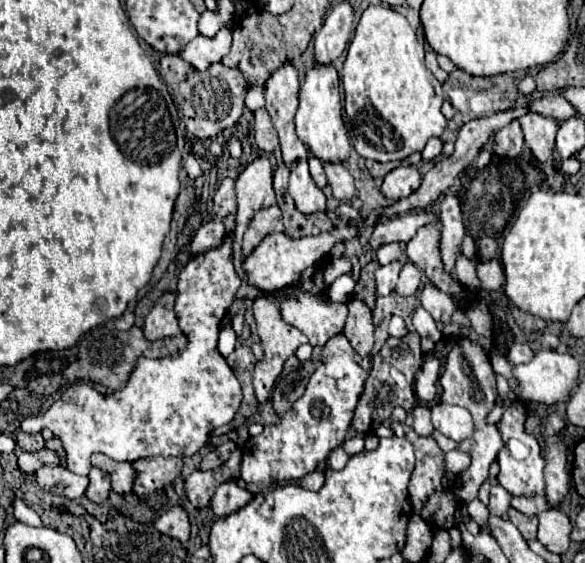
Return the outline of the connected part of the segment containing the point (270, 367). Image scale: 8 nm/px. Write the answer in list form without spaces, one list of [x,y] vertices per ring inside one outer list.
[[[277,291],[275,295],[261,295],[261,297],[253,299],[253,315],[255,315],[255,321],[257,321],[257,333],[259,333],[261,347],[263,347],[263,359],[259,363],[255,363],[255,373],[253,373],[253,387],[255,387],[255,395],[257,395],[259,403],[265,403],[269,399],[273,383],[279,377],[285,359],[291,357],[301,343],[308,343],[307,337],[299,329],[287,325],[281,319],[279,299],[283,295],[285,295],[285,291]]]

